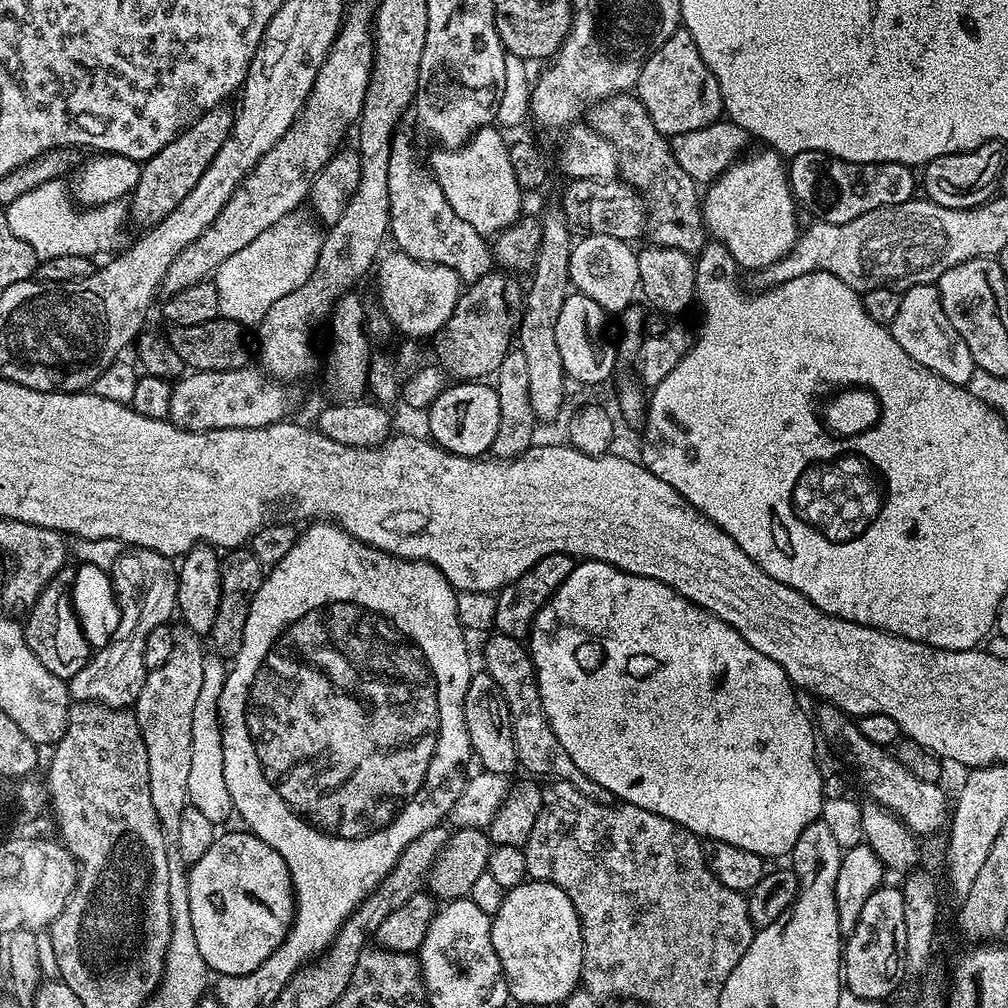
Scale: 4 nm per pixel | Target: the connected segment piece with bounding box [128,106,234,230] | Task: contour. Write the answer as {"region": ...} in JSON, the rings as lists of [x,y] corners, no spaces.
{"region":[[[228,106],[210,108],[195,117],[154,158],[141,165],[139,180],[130,192],[130,202],[128,200],[133,225],[136,223],[144,230],[156,225],[197,185],[198,178],[209,168],[232,128],[233,109],[224,107]]]}

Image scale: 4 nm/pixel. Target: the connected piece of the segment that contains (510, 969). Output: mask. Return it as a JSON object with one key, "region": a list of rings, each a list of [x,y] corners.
{"region":[[[529,878],[505,891],[502,906],[498,906],[491,917],[490,942],[508,983],[509,997],[520,1004],[563,1005],[564,1000],[578,988],[582,970],[582,930],[570,898],[566,898],[566,894],[550,882]]]}

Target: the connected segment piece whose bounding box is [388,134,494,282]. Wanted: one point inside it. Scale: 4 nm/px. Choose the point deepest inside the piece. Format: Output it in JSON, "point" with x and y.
{"point":[422,224]}

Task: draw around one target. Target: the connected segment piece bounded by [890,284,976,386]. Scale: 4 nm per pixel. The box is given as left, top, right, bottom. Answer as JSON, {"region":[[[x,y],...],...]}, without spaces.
{"region":[[[936,284],[910,286],[900,292],[898,314],[894,314],[890,331],[898,346],[902,346],[902,350],[906,350],[914,362],[955,384],[967,386],[970,382],[970,374],[974,374],[976,363],[970,354],[970,346],[962,342],[962,334],[958,334],[950,318],[946,318],[946,310],[942,310],[940,301],[940,289]]]}

